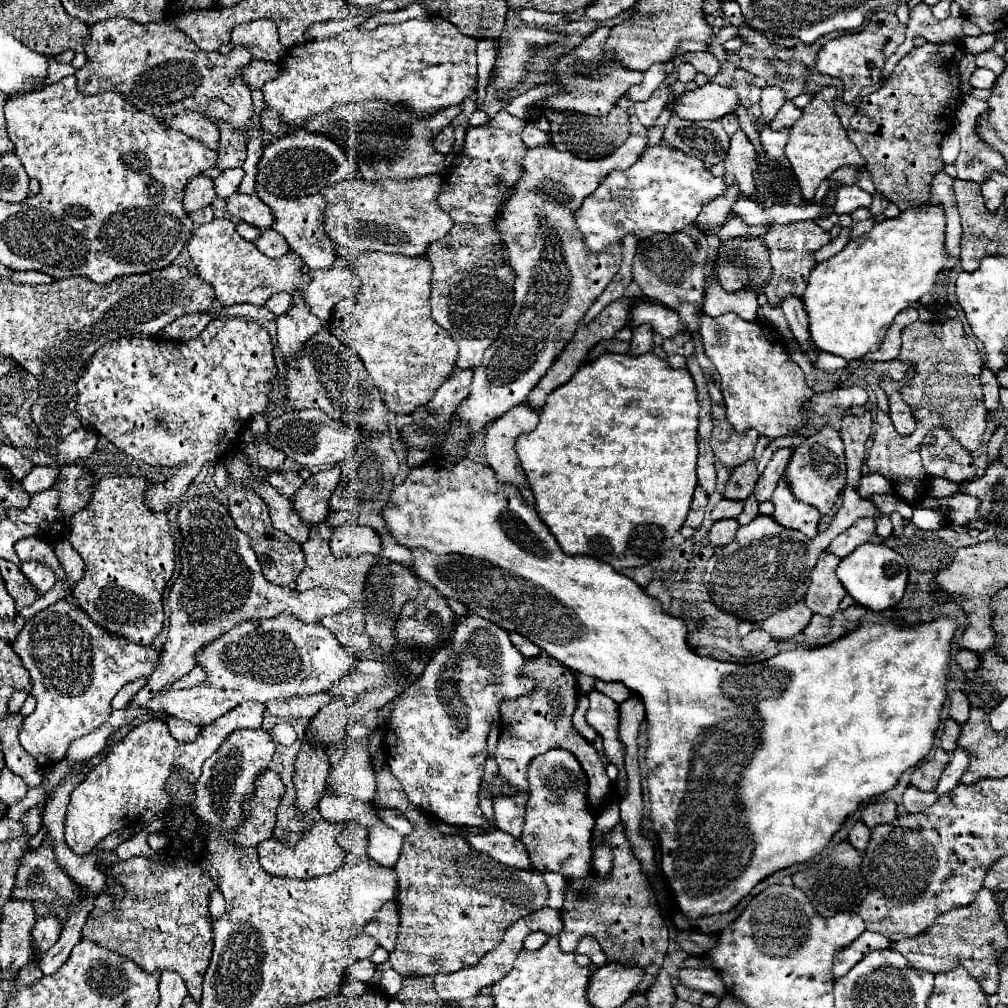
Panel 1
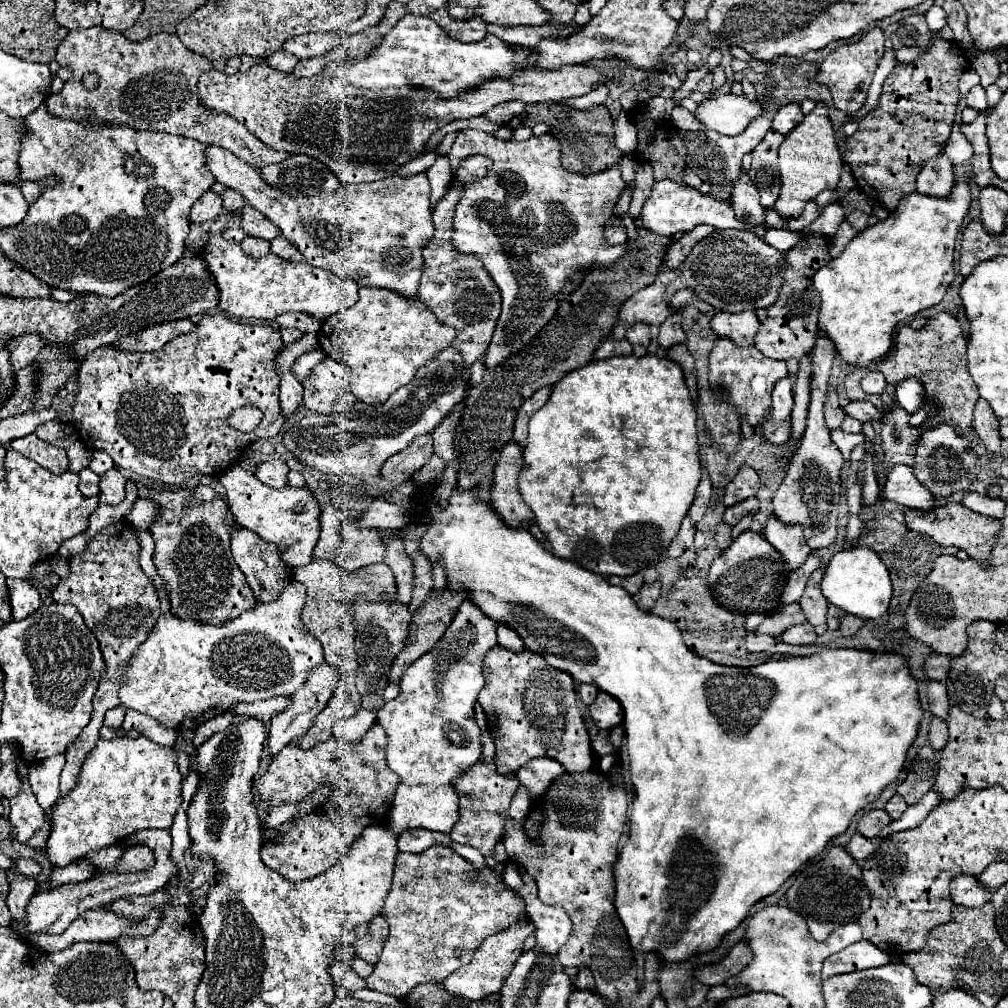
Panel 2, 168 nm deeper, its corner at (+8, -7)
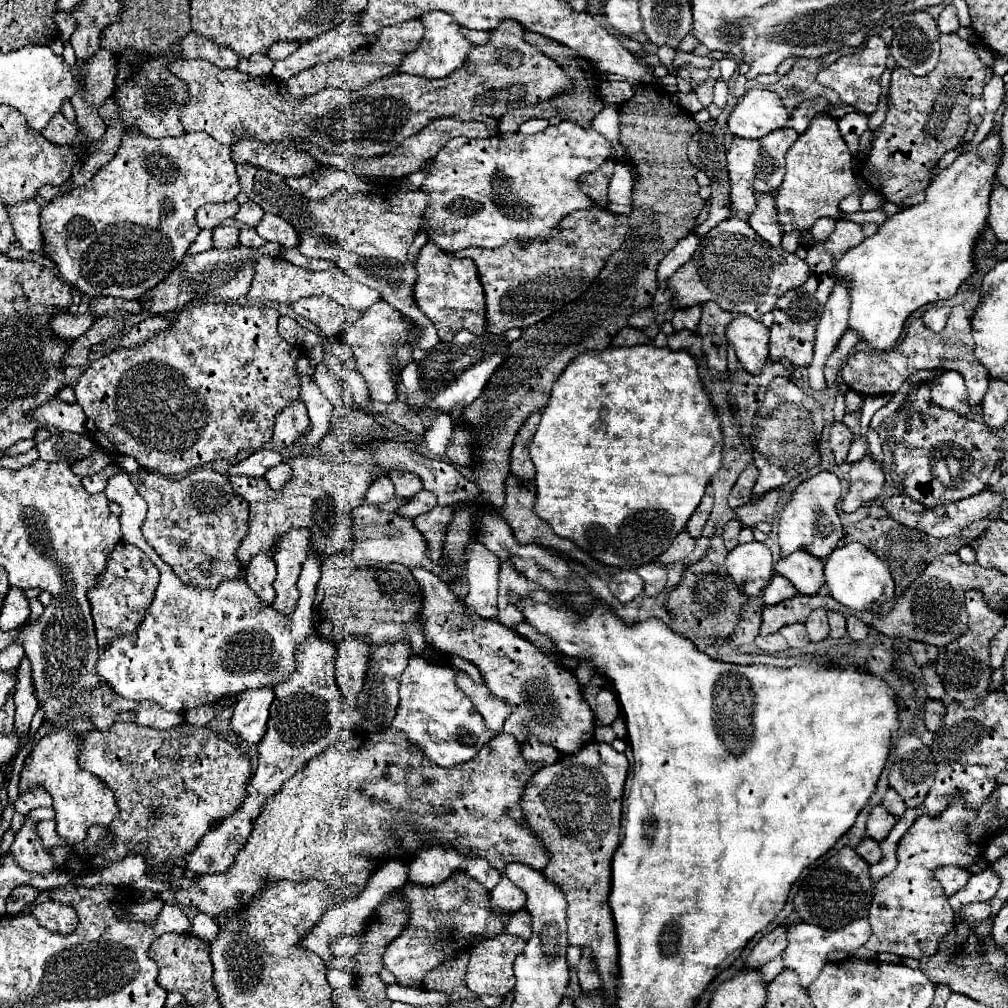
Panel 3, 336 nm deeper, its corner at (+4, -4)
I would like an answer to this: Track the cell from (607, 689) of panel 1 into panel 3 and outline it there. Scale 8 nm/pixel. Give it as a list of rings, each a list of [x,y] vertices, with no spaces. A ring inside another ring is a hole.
[[[601,689],[597,693],[597,707],[595,707],[597,721],[609,725],[617,719],[617,715],[619,715],[619,701],[617,701],[615,693],[609,689]]]

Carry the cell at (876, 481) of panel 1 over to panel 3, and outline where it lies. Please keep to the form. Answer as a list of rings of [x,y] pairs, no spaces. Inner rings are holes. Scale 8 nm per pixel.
[[[775,575],[771,579],[771,583],[767,585],[767,591],[763,591],[763,605],[771,607],[771,605],[777,605],[795,595],[799,595],[799,591],[793,587],[793,583],[781,575]]]

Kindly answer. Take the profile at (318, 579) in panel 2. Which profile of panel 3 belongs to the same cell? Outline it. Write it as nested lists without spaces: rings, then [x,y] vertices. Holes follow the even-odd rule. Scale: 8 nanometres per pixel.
[[[331,555],[323,559],[321,579],[317,583],[317,599],[313,603],[313,627],[319,637],[337,645],[347,635],[363,635],[381,641],[407,637],[411,655],[422,655],[425,638],[417,629],[415,617],[421,611],[421,591],[411,571],[399,563],[357,567],[347,555]],[[405,633],[405,635],[403,635]]]

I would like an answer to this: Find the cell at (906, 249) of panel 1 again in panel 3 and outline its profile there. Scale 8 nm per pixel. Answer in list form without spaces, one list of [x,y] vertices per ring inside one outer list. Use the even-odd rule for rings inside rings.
[[[991,133],[977,149],[959,155],[951,167],[931,179],[931,183],[925,187],[925,201],[921,205],[905,207],[903,211],[891,215],[883,225],[879,225],[879,231],[873,237],[865,237],[835,265],[835,279],[849,283],[849,329],[855,331],[861,341],[869,343],[871,349],[887,351],[893,347],[903,331],[903,323],[913,311],[933,301],[951,299],[959,285],[975,271],[971,251],[987,221],[989,195],[995,183],[995,167],[999,165],[999,155],[999,135]]]

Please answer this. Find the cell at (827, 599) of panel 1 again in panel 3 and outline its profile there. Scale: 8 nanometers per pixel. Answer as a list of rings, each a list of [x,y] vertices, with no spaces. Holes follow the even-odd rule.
[[[819,607],[815,609],[809,619],[807,619],[807,631],[809,631],[809,639],[811,641],[821,641],[829,635],[829,623],[827,623],[827,609]]]

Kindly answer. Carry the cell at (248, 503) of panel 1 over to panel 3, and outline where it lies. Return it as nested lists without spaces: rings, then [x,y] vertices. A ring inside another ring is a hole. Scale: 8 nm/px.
[[[269,553],[253,555],[251,561],[245,565],[245,581],[267,603],[275,599],[275,589],[273,589],[275,575],[277,575],[275,563]]]

